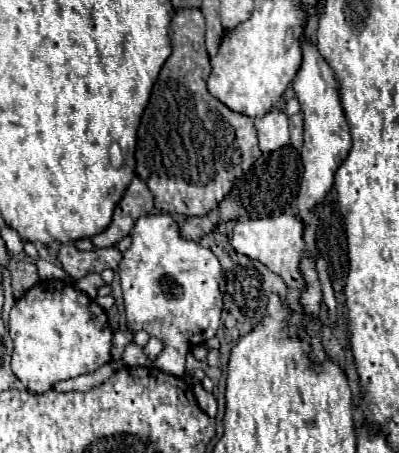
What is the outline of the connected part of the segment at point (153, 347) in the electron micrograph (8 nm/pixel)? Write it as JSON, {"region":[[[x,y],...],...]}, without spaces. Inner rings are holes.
{"region":[[[151,337],[151,339],[149,339],[149,343],[145,345],[145,353],[147,353],[147,357],[151,357],[151,359],[157,359],[157,357],[161,355],[163,347],[165,347],[165,343],[163,343],[161,339],[155,339],[155,337]]]}

